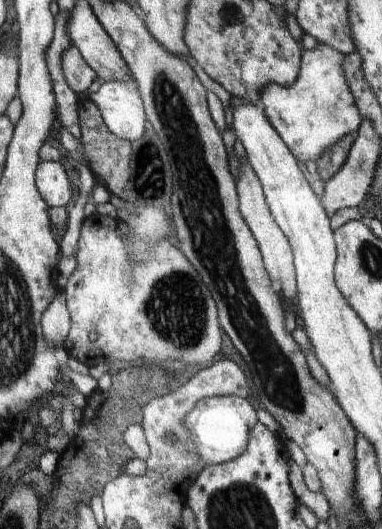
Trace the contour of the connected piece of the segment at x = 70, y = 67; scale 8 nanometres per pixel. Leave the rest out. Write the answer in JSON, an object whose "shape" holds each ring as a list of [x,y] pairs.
{"shape":[[[72,45],[62,54],[62,74],[66,84],[76,92],[86,92],[96,78],[96,72],[88,66],[80,51]]]}

